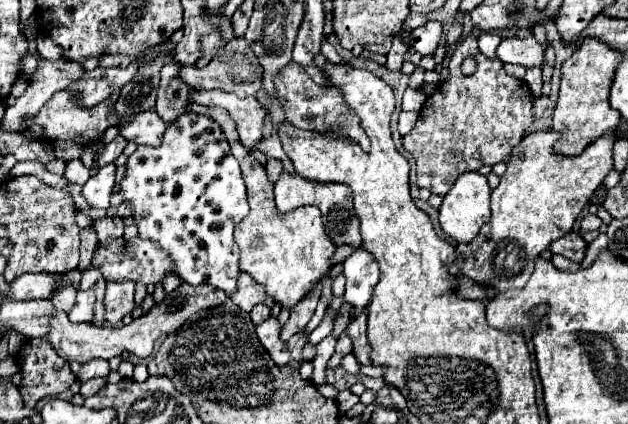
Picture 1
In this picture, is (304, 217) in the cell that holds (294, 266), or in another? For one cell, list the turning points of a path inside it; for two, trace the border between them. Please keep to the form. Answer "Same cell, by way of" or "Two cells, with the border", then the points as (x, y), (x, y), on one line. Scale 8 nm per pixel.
Same cell, by way of (297, 242)

